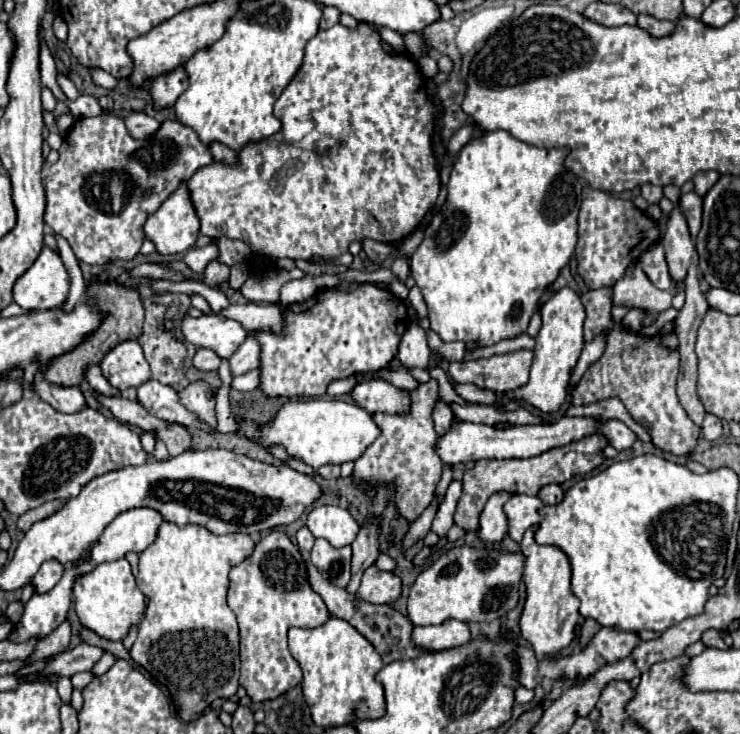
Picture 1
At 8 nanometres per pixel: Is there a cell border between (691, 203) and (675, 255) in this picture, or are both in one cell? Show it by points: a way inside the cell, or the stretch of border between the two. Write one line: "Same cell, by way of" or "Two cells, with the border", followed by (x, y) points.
Two cells, with the border (679, 203), (682, 212), (686, 217), (691, 237), (694, 240)

